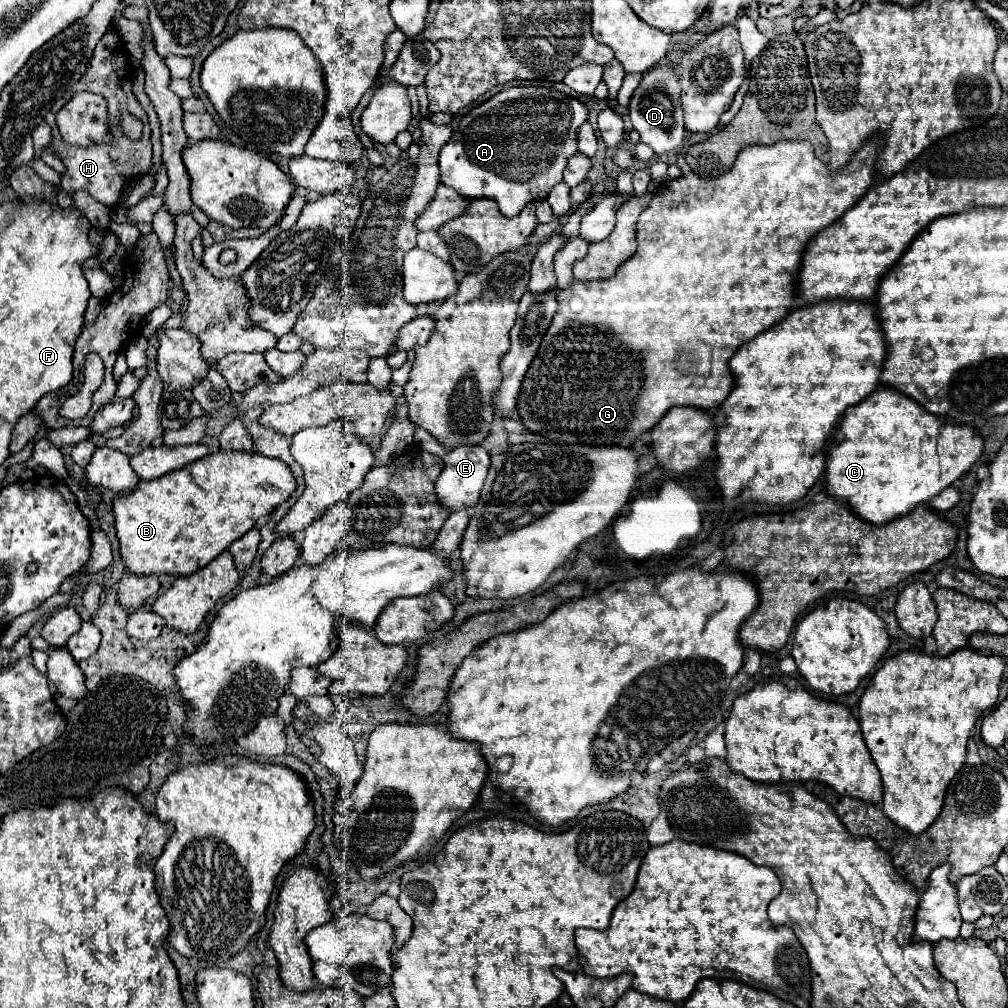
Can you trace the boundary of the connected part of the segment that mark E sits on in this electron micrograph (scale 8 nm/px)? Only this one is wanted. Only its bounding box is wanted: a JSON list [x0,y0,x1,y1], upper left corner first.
[414,428,490,510]

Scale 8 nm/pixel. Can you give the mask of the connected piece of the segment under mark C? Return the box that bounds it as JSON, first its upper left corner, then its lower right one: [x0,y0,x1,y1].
[826,386,984,524]

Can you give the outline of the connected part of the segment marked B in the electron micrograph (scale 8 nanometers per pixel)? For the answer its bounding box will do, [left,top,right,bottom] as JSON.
[114,450,296,576]

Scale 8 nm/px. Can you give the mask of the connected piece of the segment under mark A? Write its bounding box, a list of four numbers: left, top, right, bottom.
[440,86,586,218]

